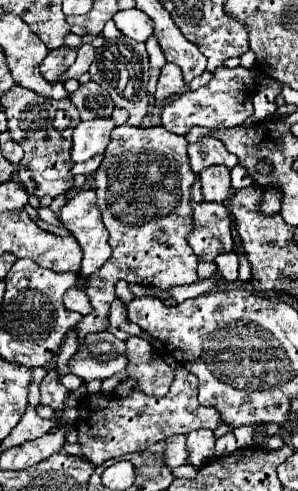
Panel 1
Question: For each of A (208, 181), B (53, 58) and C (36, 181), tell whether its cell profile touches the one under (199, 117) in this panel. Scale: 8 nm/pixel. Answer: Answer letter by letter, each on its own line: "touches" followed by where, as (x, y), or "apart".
A: apart
B: apart
C: apart

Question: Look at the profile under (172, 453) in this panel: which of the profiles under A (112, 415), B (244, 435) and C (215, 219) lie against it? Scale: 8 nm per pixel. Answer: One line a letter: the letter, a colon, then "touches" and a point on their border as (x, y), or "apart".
A: touches (173, 435)
B: apart
C: apart

